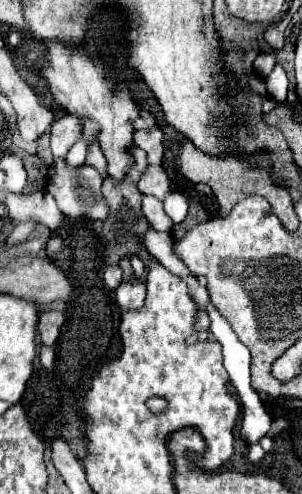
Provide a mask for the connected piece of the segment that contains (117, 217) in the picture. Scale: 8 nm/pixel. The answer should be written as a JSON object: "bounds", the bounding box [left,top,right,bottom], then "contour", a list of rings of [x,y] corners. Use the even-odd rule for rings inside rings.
{"bounds":[103,150,151,266],"contour":[[[135,150],[135,160],[137,166],[129,172],[129,176],[125,176],[125,182],[107,182],[109,178],[103,180],[103,198],[109,206],[109,216],[103,222],[103,234],[107,234],[107,244],[105,244],[105,264],[115,264],[119,266],[119,262],[123,258],[133,258],[139,256],[141,250],[145,250],[143,246],[143,236],[151,230],[151,224],[147,222],[143,208],[141,208],[141,200],[143,194],[137,190],[137,182],[143,176],[143,172],[149,168],[147,162],[147,154],[143,150]]]}

